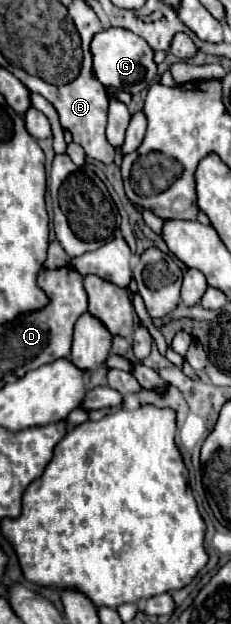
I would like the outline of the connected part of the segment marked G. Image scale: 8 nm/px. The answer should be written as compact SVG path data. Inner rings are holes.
M108 28L92 40L92 54L94 54L94 72L96 78L106 88L118 88L128 94L140 94L142 90L148 90L154 80L158 78L158 66L154 62L154 52L148 46L148 42L130 30L124 28Z

